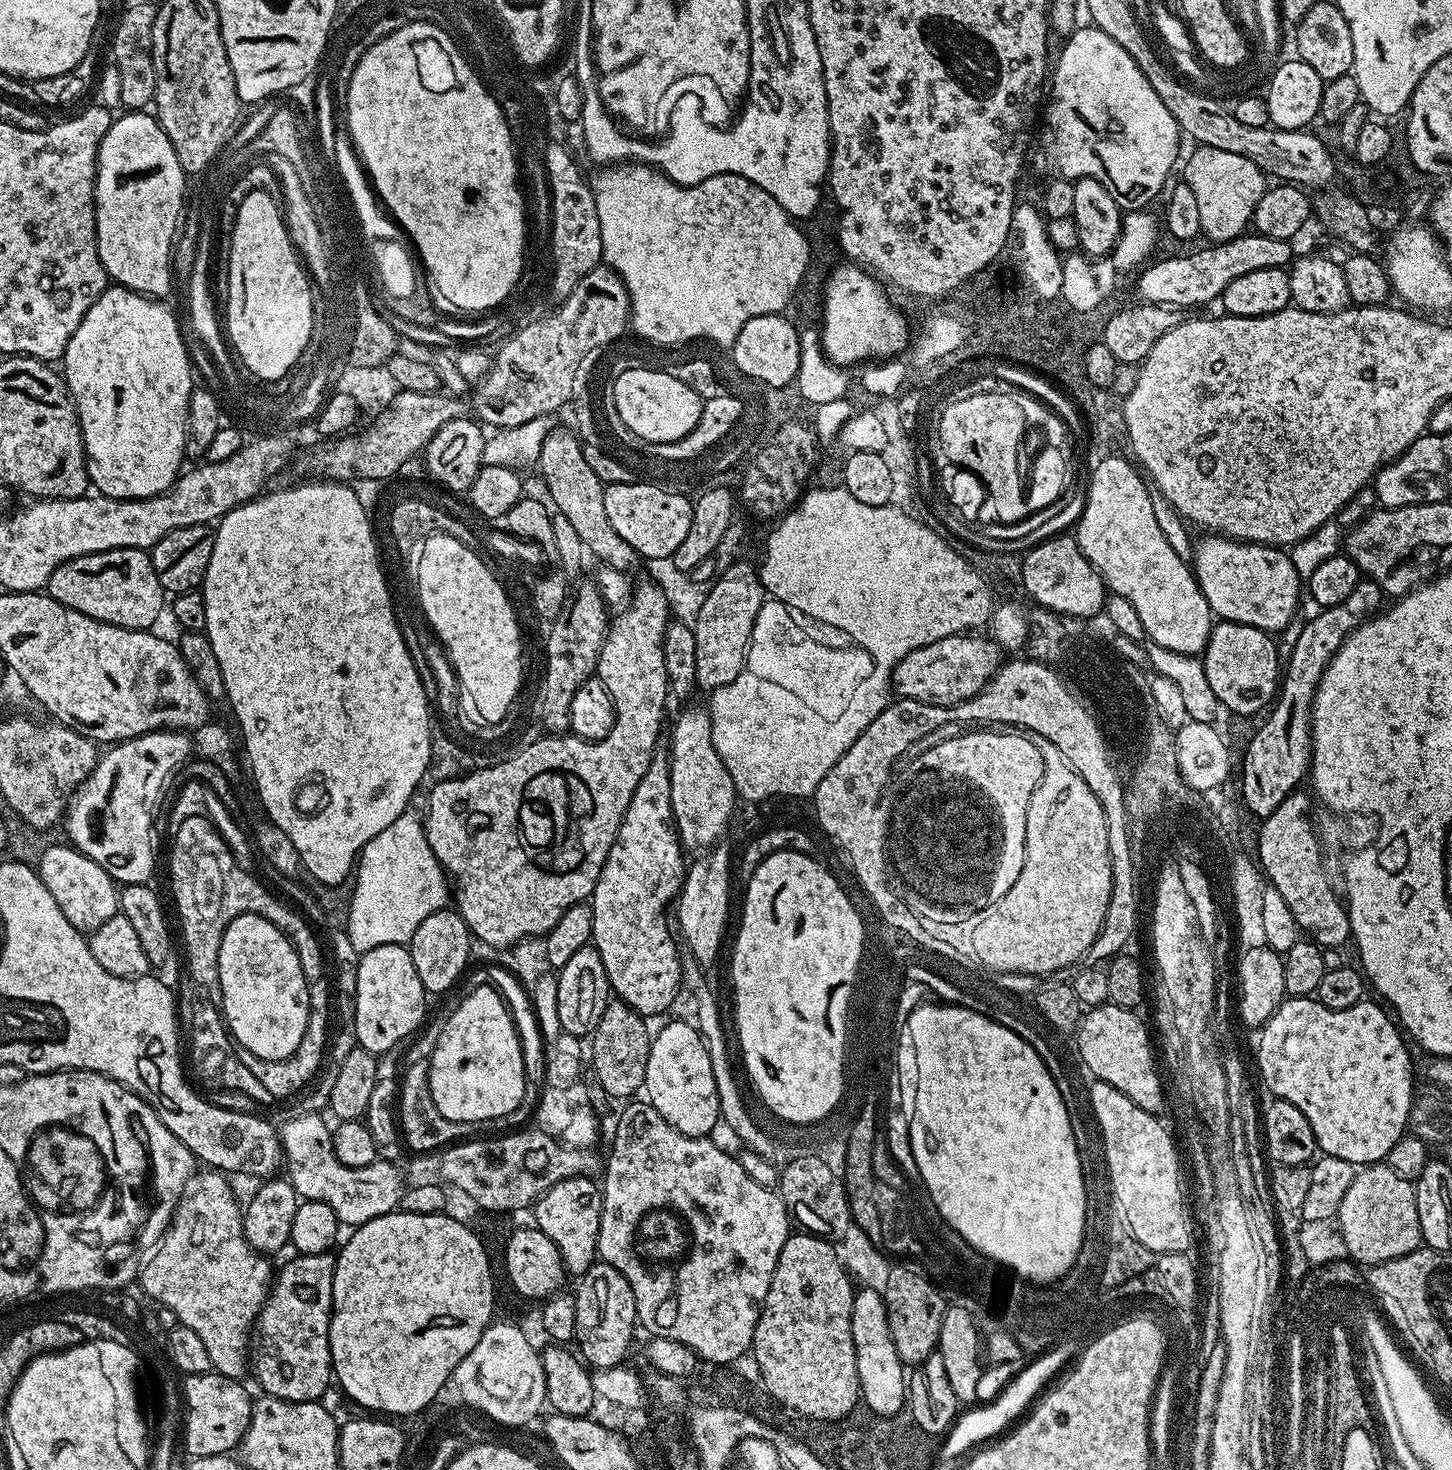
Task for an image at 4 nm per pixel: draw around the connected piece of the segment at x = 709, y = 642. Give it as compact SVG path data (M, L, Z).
M748 558L734 562L728 570L711 581L694 625L694 642L698 642L697 689L724 690L729 687L727 684L745 675L748 644L752 640L754 622L765 599L766 593L757 565L752 565Z

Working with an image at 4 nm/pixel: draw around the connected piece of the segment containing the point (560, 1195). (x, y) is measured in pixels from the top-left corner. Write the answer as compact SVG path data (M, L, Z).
M575 1176L566 1178L546 1194L536 1199L534 1205L535 1227L539 1228L554 1246L558 1246L558 1254L562 1254L565 1273L569 1277L579 1278L590 1270L592 1264L598 1260L596 1247L598 1246L598 1230L602 1222L602 1188L591 1176Z

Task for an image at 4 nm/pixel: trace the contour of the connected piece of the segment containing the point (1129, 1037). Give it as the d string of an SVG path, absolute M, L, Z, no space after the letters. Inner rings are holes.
M1111 1002L1087 1009L1074 1032L1076 1048L1080 1051L1081 1062L1096 1075L1099 1083L1114 1086L1114 1090L1126 1094L1126 1098L1142 1110L1160 1114L1164 1108L1164 1084L1152 1057L1148 1028L1136 1015L1133 1009L1120 1008Z

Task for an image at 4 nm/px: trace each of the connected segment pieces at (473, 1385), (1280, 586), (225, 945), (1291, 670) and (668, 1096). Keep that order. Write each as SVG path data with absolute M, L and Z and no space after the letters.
M494 1322L483 1332L482 1338L455 1368L452 1386L458 1390L462 1404L467 1407L476 1407L494 1422L511 1428L521 1429L530 1423L543 1410L547 1396L545 1394L545 1370L541 1364L540 1352L535 1349L526 1338L522 1329L506 1322Z
M1204 534L1195 541L1190 567L1196 573L1196 581L1210 606L1213 617L1230 623L1244 623L1258 627L1269 634L1280 634L1297 617L1296 607L1302 596L1302 579L1294 568L1289 553L1276 546L1250 544L1242 540L1230 540L1219 534Z
M247 912L222 934L222 942L218 950L218 978L220 979L219 1007L222 1009L223 1022L233 1041L239 1047L250 1050L258 1060L285 1060L298 1050L298 1042L302 1042L302 1034L306 1034L308 1025L308 994L310 982L302 974L302 962L284 931L274 922L262 918L255 912Z
M1361 578L1358 586L1346 597L1346 602L1338 602L1338 606L1330 606L1323 609L1312 621L1305 623L1298 635L1292 649L1287 653L1288 668L1282 672L1282 687L1271 705L1268 717L1264 725L1252 736L1248 749L1244 752L1244 796L1242 803L1253 817L1263 818L1268 816L1288 796L1301 787L1300 779L1307 777L1312 763L1312 703L1316 697L1316 685L1319 684L1322 674L1328 663L1334 658L1336 651L1342 646L1342 642L1351 634L1359 624L1365 624L1381 611L1382 593L1378 585L1367 578Z
M669 1019L665 1029L657 1037L652 1038L643 1091L648 1092L647 1103L652 1104L654 1110L662 1114L662 1118L666 1118L670 1127L684 1136L711 1137L716 1124L718 1126L721 1123L718 1086L715 1084L714 1072L711 1070L710 1054L702 1044L700 1032L684 1020Z

